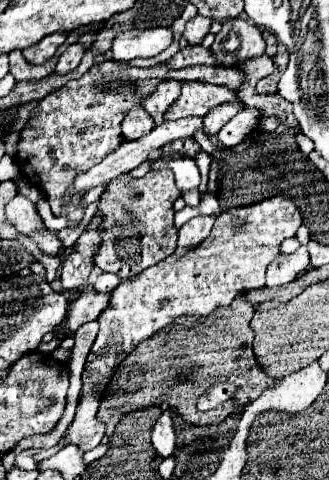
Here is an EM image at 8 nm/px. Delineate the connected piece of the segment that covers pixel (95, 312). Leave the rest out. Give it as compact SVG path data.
M95 290L81 292L81 296L69 304L67 316L65 316L61 328L55 332L55 338L47 344L41 344L39 350L43 354L51 354L55 348L59 348L59 344L67 332L75 332L81 324L95 320L101 314L101 310L105 310L107 302L109 302L109 294L101 294Z

